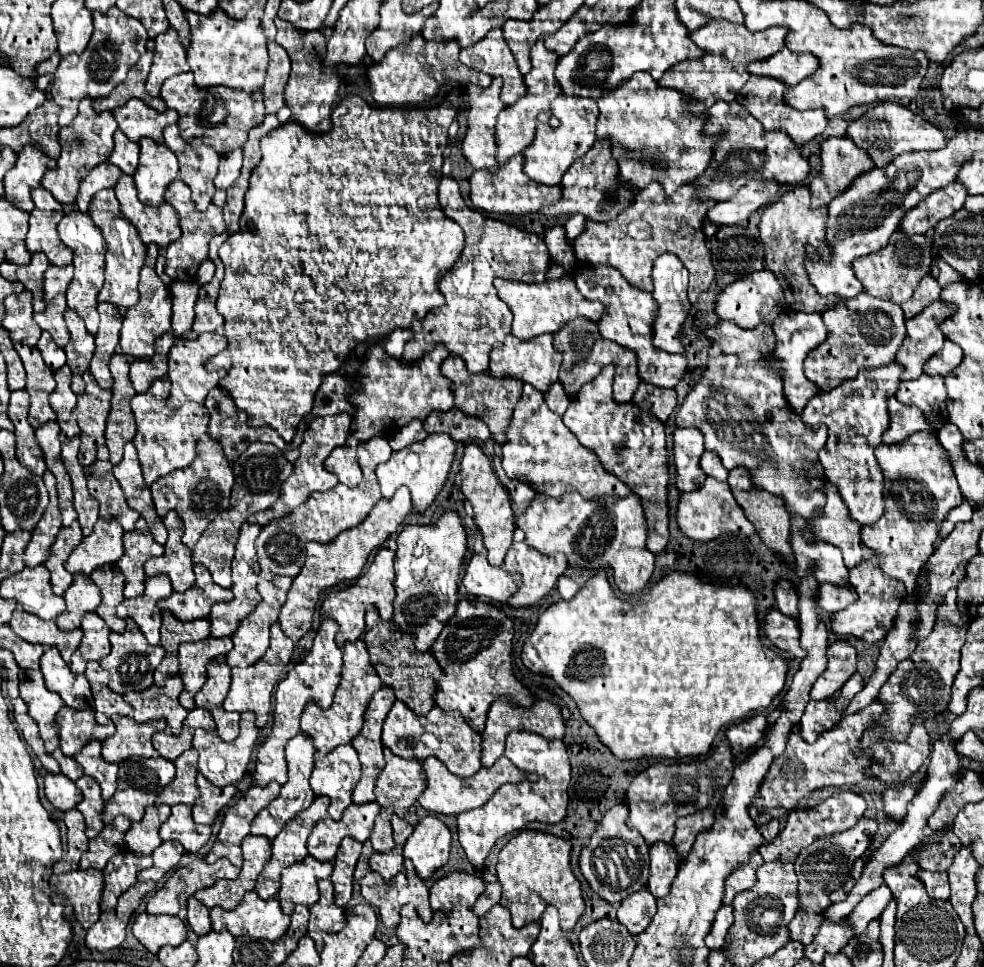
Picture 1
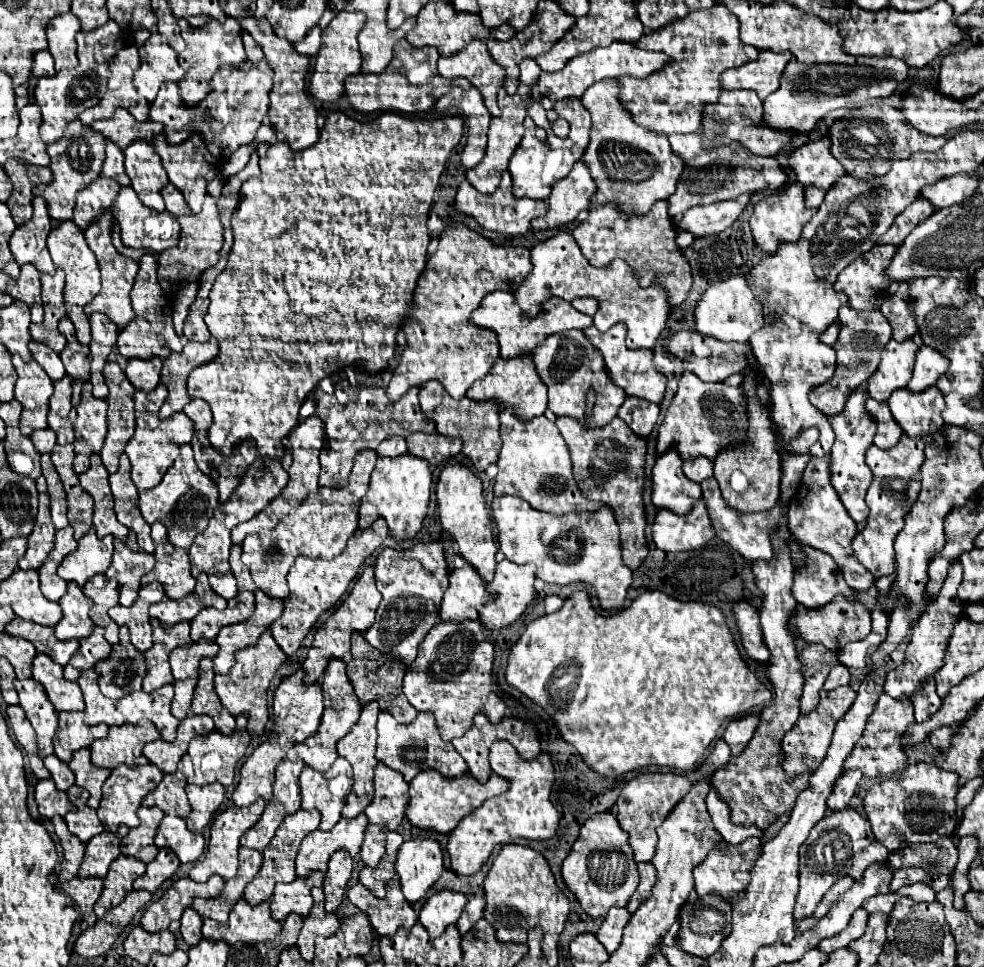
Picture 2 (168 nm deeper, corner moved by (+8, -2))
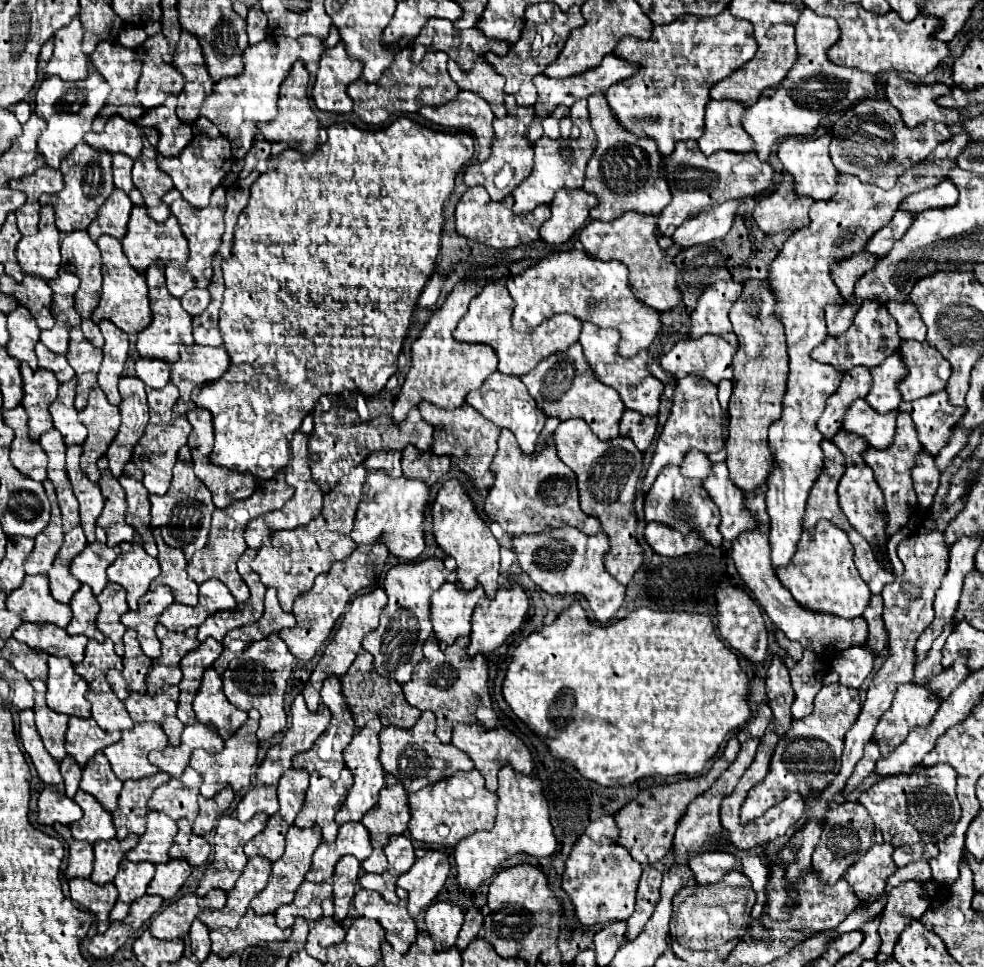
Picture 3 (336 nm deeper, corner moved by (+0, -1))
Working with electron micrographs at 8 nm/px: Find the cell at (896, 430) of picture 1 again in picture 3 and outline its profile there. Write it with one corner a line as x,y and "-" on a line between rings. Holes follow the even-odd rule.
857,399
843,421
843,427
851,433
857,433
869,441
871,447
883,449
891,445
891,439
895,437
895,411
889,411
887,415
879,415
865,399

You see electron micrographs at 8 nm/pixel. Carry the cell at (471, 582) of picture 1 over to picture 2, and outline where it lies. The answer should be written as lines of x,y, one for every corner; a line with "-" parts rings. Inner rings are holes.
465,564
449,574
449,588
443,594
439,618
443,622
477,620
477,608
487,600
491,600
491,594
485,590
485,582
477,576
471,564

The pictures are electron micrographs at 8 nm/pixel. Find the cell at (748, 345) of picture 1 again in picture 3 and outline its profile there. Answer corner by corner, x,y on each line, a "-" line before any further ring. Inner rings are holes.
703,335
699,339
677,341
677,345
665,353
659,363
675,377
695,373
717,385
723,379
733,379
733,357
735,349
725,339

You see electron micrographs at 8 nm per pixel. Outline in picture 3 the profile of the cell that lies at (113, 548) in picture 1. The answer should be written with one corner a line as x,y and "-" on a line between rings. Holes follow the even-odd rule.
97,527
97,539
95,543
87,545
75,559
71,561
71,575
79,581
91,587
95,595
99,595
107,585
105,569
109,567
109,559
119,557
119,547
107,547
105,531

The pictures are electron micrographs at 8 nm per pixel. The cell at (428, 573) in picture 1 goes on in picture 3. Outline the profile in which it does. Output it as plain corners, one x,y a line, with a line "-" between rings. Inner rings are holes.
437,557
425,559
425,561
417,561
417,563
399,563
395,567
391,567
385,575
385,593
389,597
387,605
383,607
381,613
381,623
375,631
371,631
365,639
363,639
363,647
375,657
375,671
381,675
387,675
391,679
395,679
397,683
407,683
411,679
413,667
423,659
423,643
429,639
431,631
431,595
445,583
445,573
443,573
443,561

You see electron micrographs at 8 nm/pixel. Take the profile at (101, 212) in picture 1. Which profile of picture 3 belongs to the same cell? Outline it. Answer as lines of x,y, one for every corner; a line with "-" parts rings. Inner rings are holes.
101,235
97,241
97,247
101,249
101,257
103,257
103,293
101,293
99,307
93,311
95,323
99,323
101,319
109,319
129,335
143,331
151,323
145,273
135,271
127,263
127,257
125,257
121,243
117,239
113,239
109,235

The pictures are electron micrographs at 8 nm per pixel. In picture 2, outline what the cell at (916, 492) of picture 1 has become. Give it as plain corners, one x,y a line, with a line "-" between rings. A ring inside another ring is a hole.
907,434
901,436
899,444
889,448
889,450
879,450
875,446
871,446
867,450
867,466
871,468
873,472
873,482
867,490
867,506
869,506
869,518
867,518
867,528
863,528
855,540
853,540
853,552
857,556
857,560
869,570
869,572
875,572
875,576
889,576
893,570
895,570
895,550
893,550
893,540
897,536
897,526
903,524
903,494
907,494
907,490
919,490
921,484
917,480
913,480
913,474
917,474
923,466
923,460
925,460
925,454
923,454
923,448
927,446
927,440
931,440
931,436
925,436
925,438
909,438

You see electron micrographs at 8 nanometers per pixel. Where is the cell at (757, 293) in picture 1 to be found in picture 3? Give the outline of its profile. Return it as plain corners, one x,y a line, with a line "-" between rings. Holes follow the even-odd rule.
717,281
709,285
705,293
699,297
695,311
691,313
689,337
701,337
701,335
713,333
737,347
739,339
731,329
731,321
727,313
731,305
739,299
741,291
743,291
743,285
735,281

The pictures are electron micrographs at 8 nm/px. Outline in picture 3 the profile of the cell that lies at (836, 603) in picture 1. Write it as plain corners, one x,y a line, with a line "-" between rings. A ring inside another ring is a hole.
819,521
815,529
803,531
795,559
791,559
787,567
779,569
777,577
783,583
783,587
791,591
793,599
811,611
835,613
851,619
863,615
871,599
871,591
867,583
863,583
853,563
853,547
845,531
833,527
833,523
827,521

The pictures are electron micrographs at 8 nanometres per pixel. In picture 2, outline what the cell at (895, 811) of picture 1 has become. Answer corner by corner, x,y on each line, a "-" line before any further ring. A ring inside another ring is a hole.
917,762
907,766
901,774
891,776
875,786
863,798
863,808
875,840
881,842
887,850
895,852
901,844
923,844
937,842
939,838
951,836
955,830
955,794
957,794
957,776
937,768
935,764

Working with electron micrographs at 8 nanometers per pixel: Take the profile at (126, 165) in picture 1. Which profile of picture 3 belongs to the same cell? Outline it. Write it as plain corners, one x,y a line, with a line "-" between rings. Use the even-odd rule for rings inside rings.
113,155
113,181
115,187
123,189
125,193
133,189
131,167
133,167
133,159
129,155

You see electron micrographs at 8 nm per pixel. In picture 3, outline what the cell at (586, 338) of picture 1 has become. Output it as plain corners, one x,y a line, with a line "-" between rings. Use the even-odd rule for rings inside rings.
579,343
571,345
567,351
559,351
559,355
549,355
539,367
535,367
535,371
523,375
521,381
547,415
557,415
559,419
581,417
601,441
619,435
619,419
625,411
623,401
615,389
599,383
599,379
591,375
591,367
587,367

